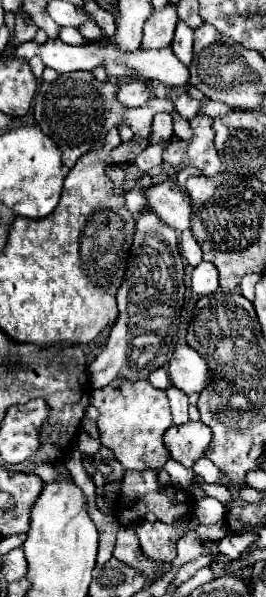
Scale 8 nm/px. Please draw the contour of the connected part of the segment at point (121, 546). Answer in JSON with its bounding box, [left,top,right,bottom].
[112,526,170,578]

